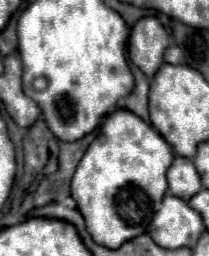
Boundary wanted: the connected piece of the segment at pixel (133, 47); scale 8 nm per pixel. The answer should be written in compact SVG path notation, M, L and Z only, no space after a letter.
M152 16L142 18L134 24L130 42L128 42L128 54L130 60L148 76L152 78L156 70L162 66L162 54L170 44L168 32L160 26L160 22Z

